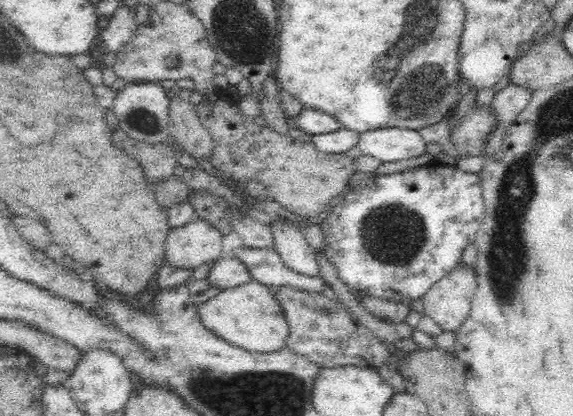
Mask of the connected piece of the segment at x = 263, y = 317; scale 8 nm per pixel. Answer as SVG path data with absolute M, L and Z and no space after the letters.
M255 281L220 291L214 298L197 305L197 311L207 330L248 352L269 353L284 349L290 334L282 307L275 299L272 288Z

